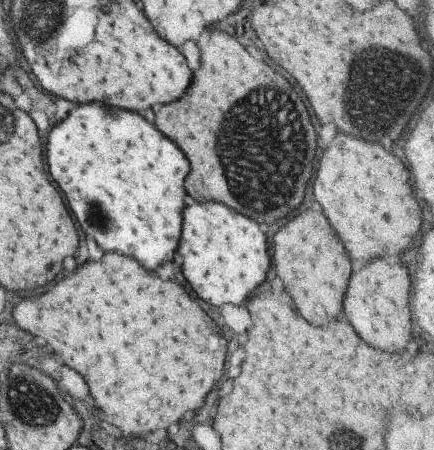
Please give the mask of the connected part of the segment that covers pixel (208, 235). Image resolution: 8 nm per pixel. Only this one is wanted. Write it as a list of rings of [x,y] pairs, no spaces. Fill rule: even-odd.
[[[191,204],[183,212],[183,236],[177,252],[183,258],[183,274],[199,298],[213,306],[243,304],[265,282],[271,268],[267,238],[259,224],[227,208],[225,204]]]

